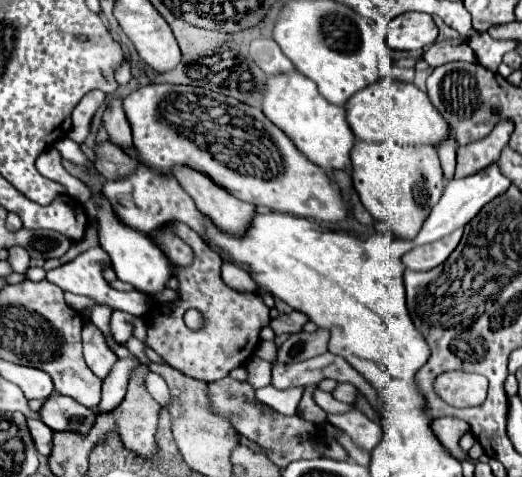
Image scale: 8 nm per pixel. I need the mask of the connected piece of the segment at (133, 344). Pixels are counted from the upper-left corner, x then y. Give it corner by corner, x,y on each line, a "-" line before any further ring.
131,336
131,338
127,340
127,348
129,348
129,352
131,352
131,354
137,354
139,358
143,358
143,360
145,360
145,364
149,364
149,358
147,358
147,356
145,356
145,352
143,352
145,344
143,344
139,338

